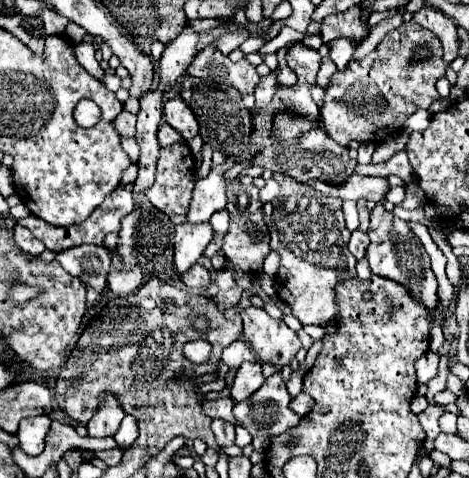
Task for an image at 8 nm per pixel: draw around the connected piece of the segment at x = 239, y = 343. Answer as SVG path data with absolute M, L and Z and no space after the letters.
M235 340L231 346L227 346L221 354L223 364L227 364L231 370L239 368L243 362L255 362L255 354L251 346L247 346L243 340Z

